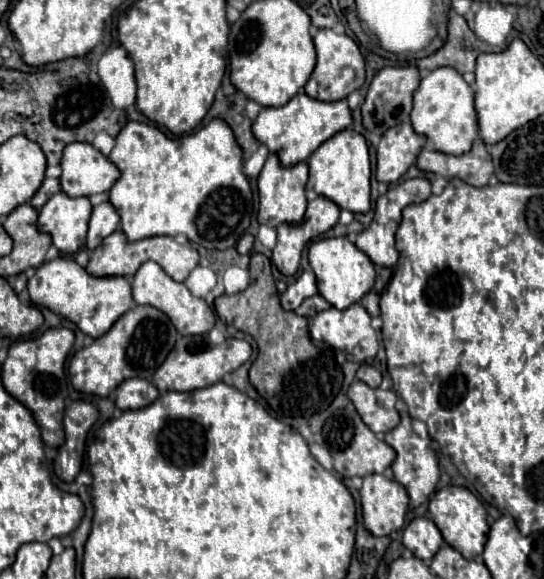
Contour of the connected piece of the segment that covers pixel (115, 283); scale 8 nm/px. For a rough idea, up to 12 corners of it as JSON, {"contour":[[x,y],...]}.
{"contour":[[72,257],[28,281],[34,305],[104,335],[132,307],[126,277],[96,277]]}

